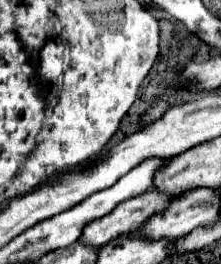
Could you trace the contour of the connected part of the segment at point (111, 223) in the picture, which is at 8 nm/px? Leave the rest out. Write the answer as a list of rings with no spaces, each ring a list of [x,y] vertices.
[[[158,189],[138,195],[136,199],[128,199],[120,203],[120,207],[114,207],[112,213],[88,223],[82,231],[80,241],[86,245],[102,247],[120,235],[136,231],[136,227],[140,227],[144,219],[150,219],[152,211],[160,211],[160,207],[168,203],[168,199],[176,199],[176,195],[168,195]]]

